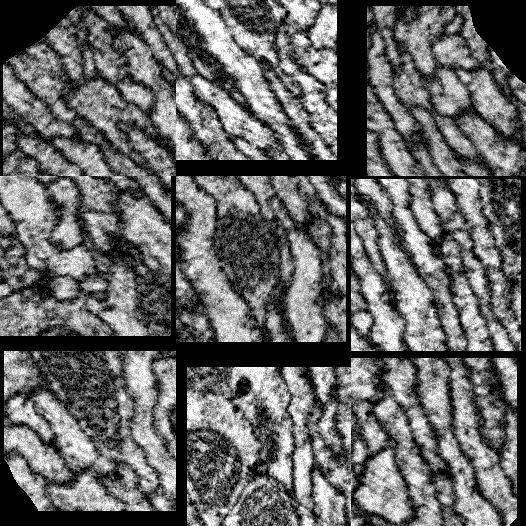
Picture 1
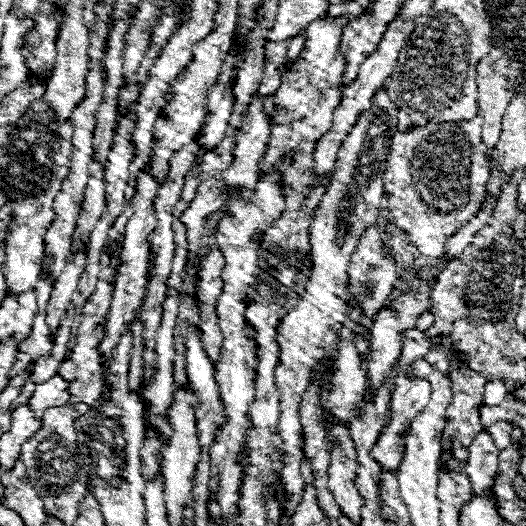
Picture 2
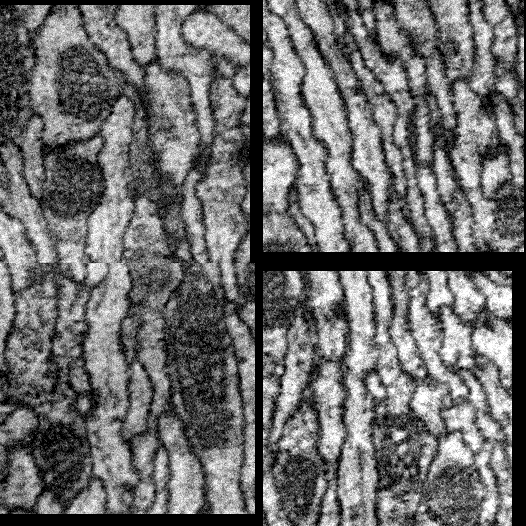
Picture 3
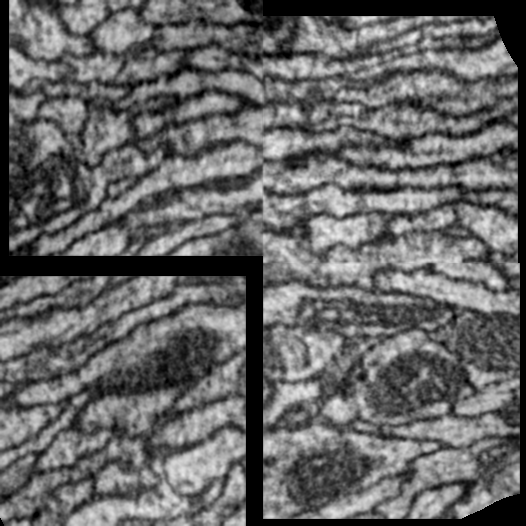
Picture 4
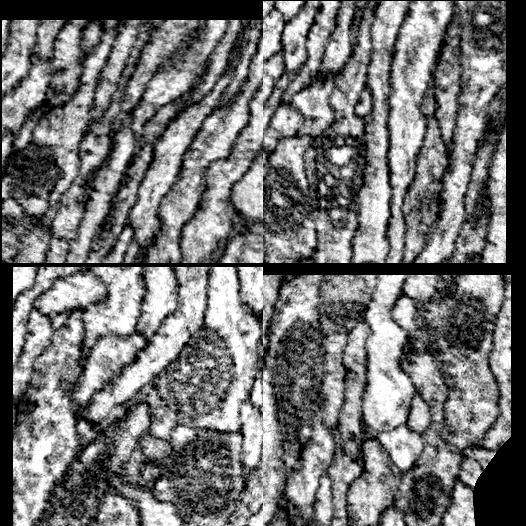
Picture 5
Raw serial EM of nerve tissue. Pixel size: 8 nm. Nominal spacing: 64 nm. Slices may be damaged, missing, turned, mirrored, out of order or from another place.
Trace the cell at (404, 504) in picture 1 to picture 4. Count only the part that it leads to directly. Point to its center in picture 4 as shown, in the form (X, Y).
(500, 233)

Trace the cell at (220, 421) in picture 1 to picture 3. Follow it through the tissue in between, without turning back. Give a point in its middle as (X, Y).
(72, 182)

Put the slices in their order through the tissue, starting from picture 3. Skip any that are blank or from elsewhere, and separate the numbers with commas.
3, 5, 4, 2, 1

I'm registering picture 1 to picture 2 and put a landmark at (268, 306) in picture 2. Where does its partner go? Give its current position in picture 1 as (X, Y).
(233, 214)

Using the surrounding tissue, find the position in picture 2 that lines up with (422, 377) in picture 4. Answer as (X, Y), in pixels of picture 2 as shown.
(439, 165)

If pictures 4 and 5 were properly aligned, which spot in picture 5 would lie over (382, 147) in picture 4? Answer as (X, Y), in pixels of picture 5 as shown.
(207, 109)

